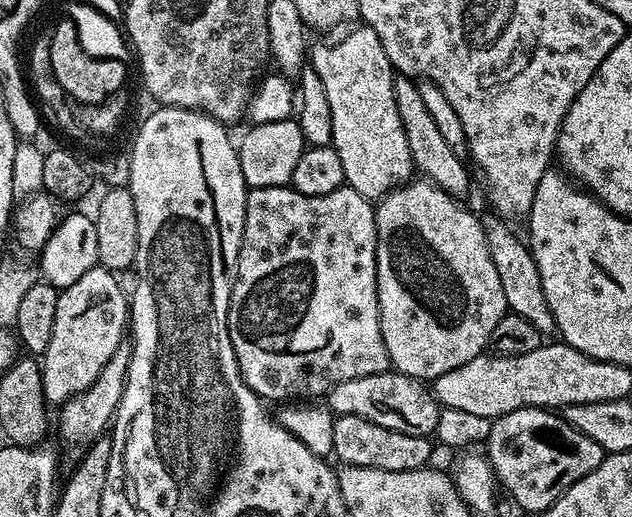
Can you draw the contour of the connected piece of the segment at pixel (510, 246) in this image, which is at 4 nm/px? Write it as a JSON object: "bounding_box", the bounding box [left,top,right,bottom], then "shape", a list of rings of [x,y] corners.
{"bounding_box":[479,213,557,336],"shape":[[[481,213],[479,219],[486,236],[486,246],[490,248],[490,258],[494,260],[498,280],[502,283],[502,296],[506,296],[509,311],[522,316],[522,320],[530,320],[530,324],[538,328],[541,336],[555,335],[557,333],[556,321],[550,312],[550,304],[546,304],[546,292],[542,292],[542,276],[538,276],[538,264],[534,264],[534,256],[528,249],[527,241],[521,235],[519,238],[508,227],[511,225],[499,214],[487,213]]]}

